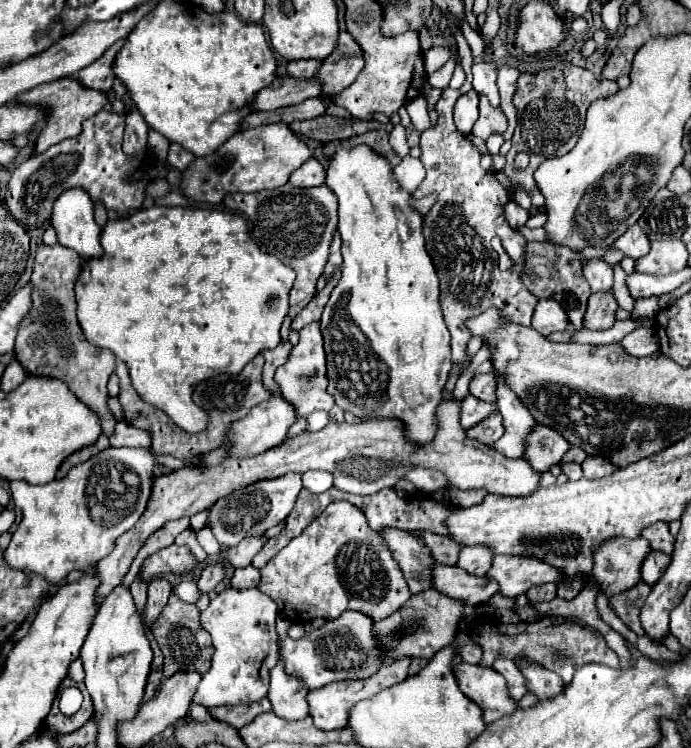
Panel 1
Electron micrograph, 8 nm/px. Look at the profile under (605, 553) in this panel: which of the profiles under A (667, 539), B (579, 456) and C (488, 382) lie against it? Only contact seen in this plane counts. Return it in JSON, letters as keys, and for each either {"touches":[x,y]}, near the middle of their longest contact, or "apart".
{"A":{"touches":[647,541]},"B":"apart","C":"apart"}

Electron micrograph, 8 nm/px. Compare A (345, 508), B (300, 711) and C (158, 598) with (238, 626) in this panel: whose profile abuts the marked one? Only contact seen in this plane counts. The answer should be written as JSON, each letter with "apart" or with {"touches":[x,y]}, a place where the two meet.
{"A":{"touches":[270,598]},"B":{"touches":[269,678]},"C":"apart"}

